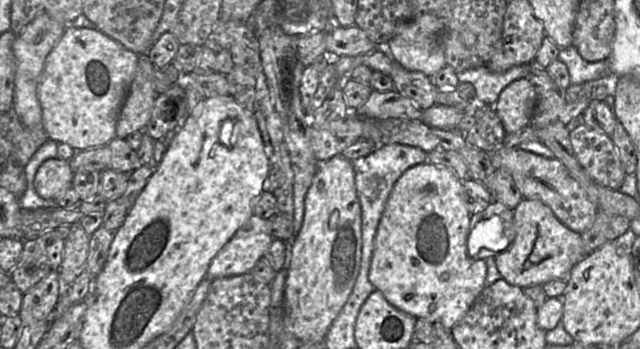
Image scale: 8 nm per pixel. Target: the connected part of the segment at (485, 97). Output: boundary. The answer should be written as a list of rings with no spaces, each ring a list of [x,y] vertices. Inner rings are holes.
[[[526,64],[512,67],[503,73],[493,72],[487,67],[479,67],[456,74],[459,82],[470,83],[474,86],[477,100],[487,105],[493,105],[509,84],[526,78],[528,72],[529,66]]]

